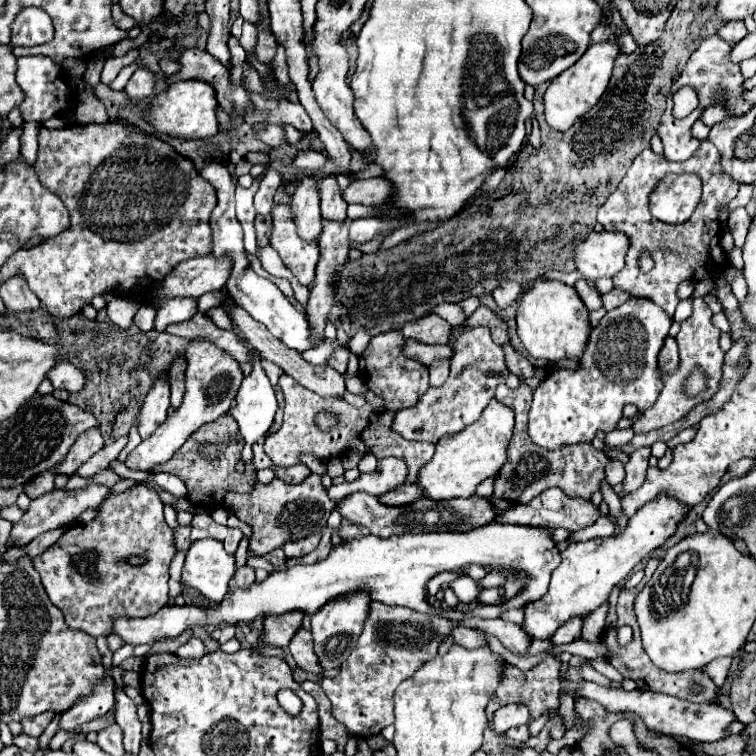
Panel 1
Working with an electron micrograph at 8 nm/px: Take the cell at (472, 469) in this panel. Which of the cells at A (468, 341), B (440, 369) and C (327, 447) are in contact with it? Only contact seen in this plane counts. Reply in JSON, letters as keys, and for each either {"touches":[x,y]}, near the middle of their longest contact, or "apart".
{"A":{"touches":[468,425]},"B":"apart","C":{"touches":[425,464]}}

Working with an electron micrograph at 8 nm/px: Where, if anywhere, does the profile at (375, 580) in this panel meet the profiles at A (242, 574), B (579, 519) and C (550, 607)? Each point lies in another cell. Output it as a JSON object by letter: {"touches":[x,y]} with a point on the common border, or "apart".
{"A":{"touches":[242,588]},"B":{"touches":[523,524]},"C":{"touches":[549,581]}}

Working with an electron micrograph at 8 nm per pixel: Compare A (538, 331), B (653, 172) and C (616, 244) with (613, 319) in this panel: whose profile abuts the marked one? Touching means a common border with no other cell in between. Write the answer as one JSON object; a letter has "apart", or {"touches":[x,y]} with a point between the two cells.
{"A":{"touches":[586,345]},"B":{"touches":[654,302]},"C":"apart"}

